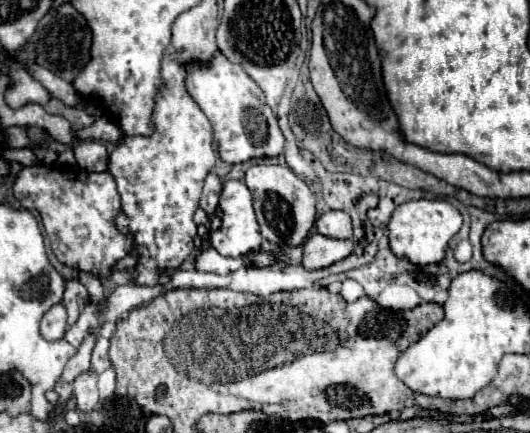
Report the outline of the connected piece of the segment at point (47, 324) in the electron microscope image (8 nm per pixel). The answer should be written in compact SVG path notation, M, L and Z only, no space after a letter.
M58 303L58 305L48 309L48 313L42 317L40 333L48 341L56 341L56 339L64 337L64 333L66 333L66 309L64 309L64 305Z

